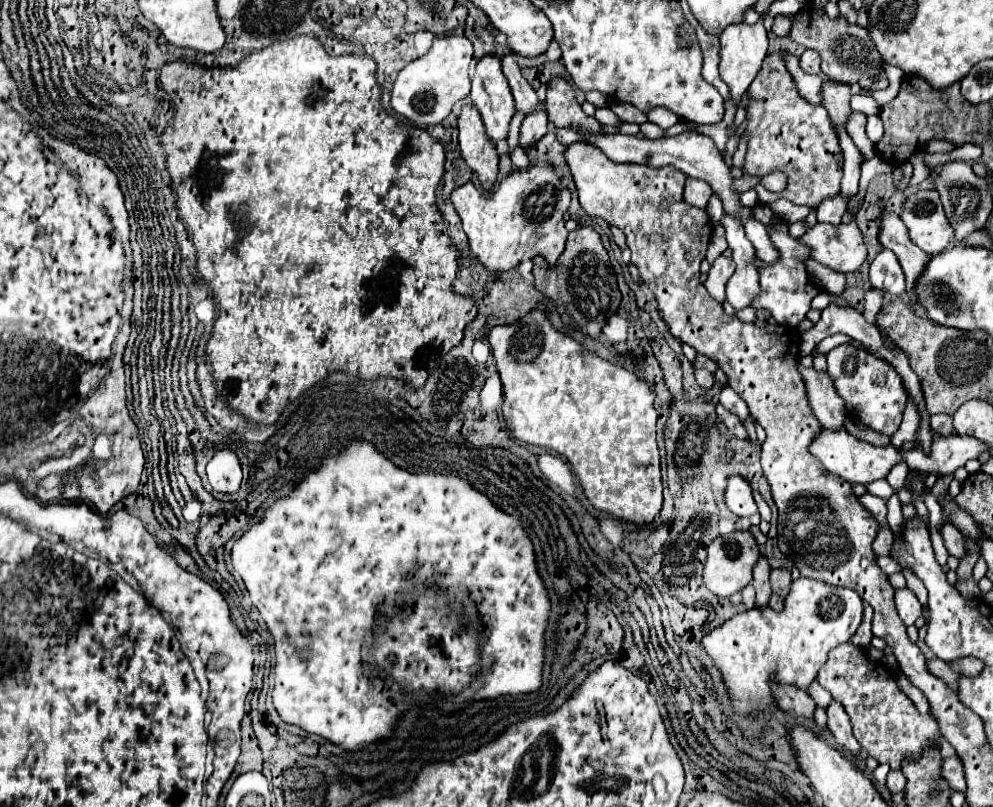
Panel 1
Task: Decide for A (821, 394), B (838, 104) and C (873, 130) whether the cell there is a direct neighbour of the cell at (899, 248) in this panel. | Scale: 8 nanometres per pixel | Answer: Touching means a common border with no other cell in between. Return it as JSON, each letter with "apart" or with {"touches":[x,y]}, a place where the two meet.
{"A":"apart","B":"apart","C":"apart"}

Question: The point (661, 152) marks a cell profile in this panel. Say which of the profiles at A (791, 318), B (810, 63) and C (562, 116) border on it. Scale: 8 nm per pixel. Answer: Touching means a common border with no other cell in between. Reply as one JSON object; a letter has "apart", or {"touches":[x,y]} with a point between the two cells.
{"A":{"touches":[775,248]},"B":"apart","C":{"touches":[588,129]}}

